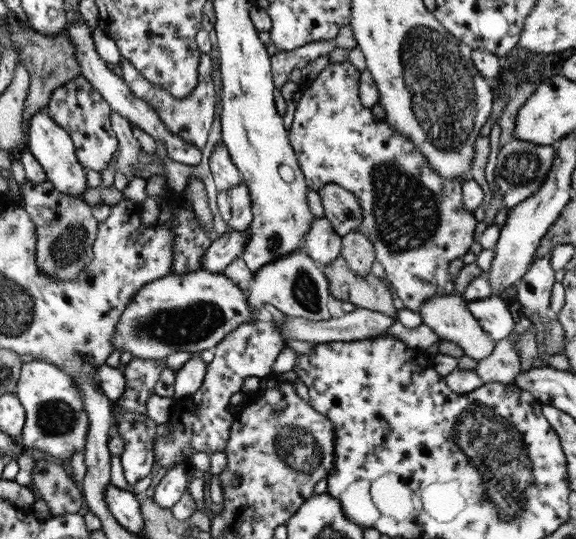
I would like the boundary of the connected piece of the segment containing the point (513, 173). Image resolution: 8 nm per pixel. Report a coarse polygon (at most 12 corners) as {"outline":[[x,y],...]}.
{"outline":[[514,138],[493,174],[505,208],[539,190],[557,145]]}

